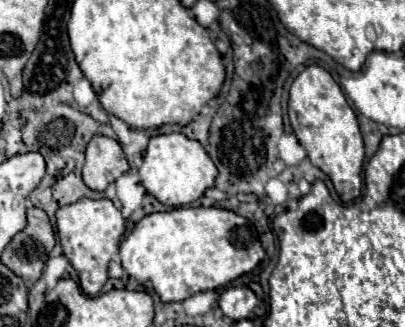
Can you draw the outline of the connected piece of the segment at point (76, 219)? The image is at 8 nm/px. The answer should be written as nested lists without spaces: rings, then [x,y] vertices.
[[[81,198],[57,210],[57,232],[63,254],[79,274],[79,284],[85,294],[95,296],[109,278],[111,256],[119,250],[119,240],[127,228],[127,220],[111,200]]]

